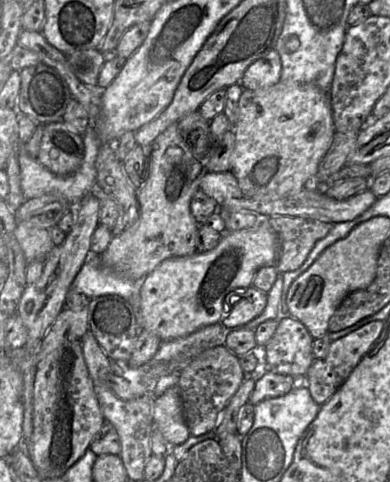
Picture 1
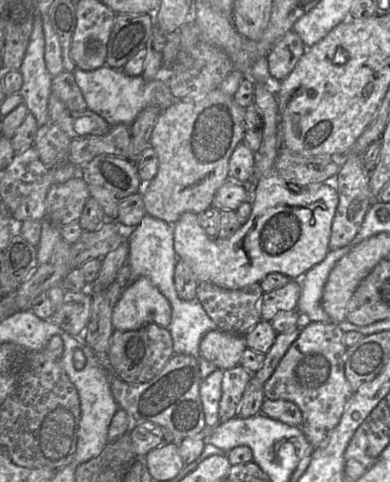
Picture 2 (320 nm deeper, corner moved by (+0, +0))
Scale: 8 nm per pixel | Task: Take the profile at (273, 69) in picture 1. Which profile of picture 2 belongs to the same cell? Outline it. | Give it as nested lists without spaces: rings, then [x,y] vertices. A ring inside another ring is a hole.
[[[293,30],[288,31],[266,56],[270,75],[282,81],[294,69],[305,49],[297,33]]]

